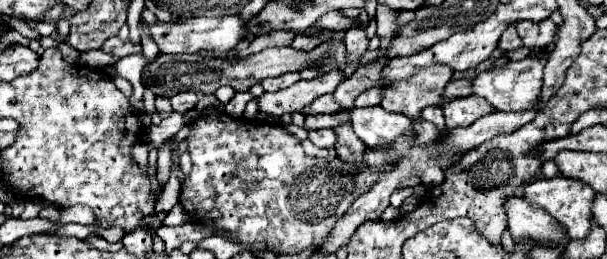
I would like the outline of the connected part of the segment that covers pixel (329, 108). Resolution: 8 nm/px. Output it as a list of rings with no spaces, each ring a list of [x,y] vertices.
[[[326,94],[326,96],[320,96],[318,100],[314,100],[312,104],[308,104],[306,108],[302,108],[302,114],[328,114],[328,112],[338,112],[338,110],[342,110],[342,108],[334,102],[332,94]]]

